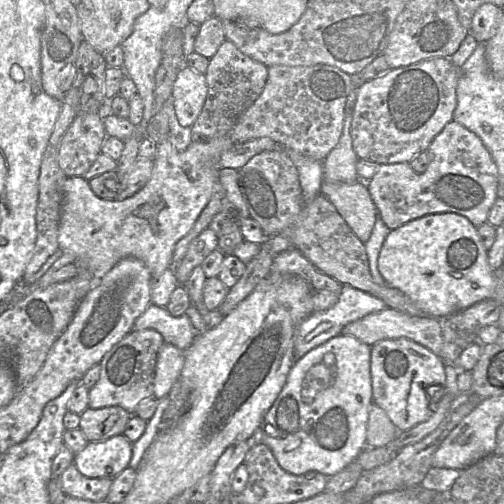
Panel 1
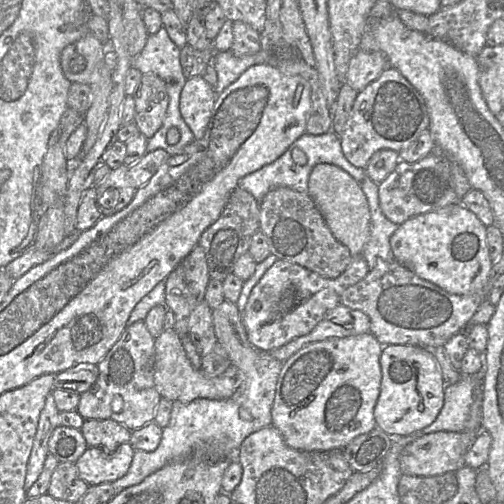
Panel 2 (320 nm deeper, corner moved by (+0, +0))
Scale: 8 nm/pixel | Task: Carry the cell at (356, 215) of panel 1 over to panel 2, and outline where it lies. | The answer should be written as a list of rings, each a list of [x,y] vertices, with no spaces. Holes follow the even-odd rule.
[[[321,163],[311,171],[308,195],[313,199],[333,236],[348,248],[352,256],[361,255],[370,233],[370,211],[360,183],[340,167]]]

